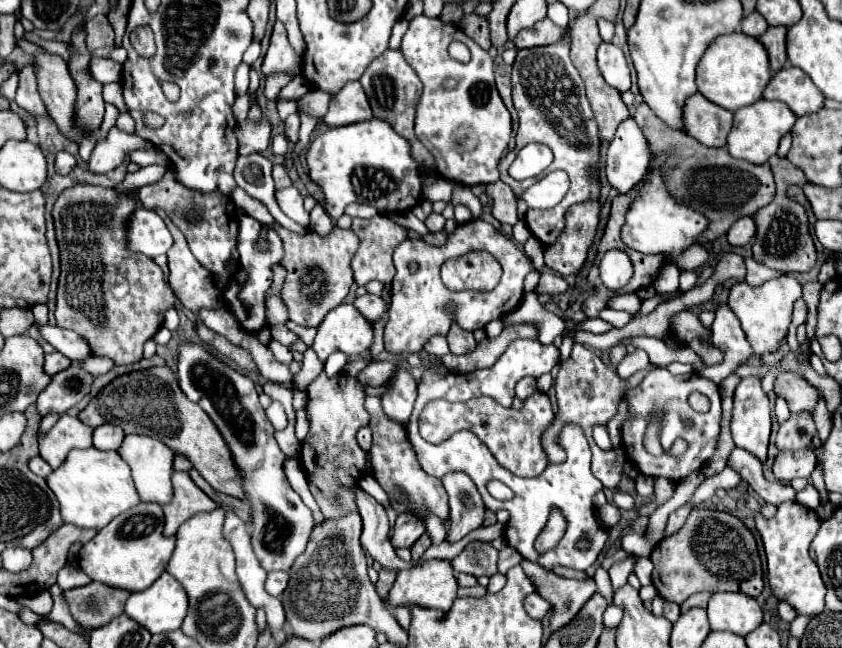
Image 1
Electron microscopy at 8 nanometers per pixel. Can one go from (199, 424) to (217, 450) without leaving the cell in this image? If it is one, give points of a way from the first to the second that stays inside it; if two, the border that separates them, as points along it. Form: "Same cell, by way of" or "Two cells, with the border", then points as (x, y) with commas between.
Same cell, by way of (205, 436)

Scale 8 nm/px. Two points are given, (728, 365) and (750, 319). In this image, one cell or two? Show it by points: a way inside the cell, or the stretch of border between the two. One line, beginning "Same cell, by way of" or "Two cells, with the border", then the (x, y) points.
Two cells, with the border (729, 303), (733, 313), (739, 318), (741, 327), (751, 344), (752, 354)

